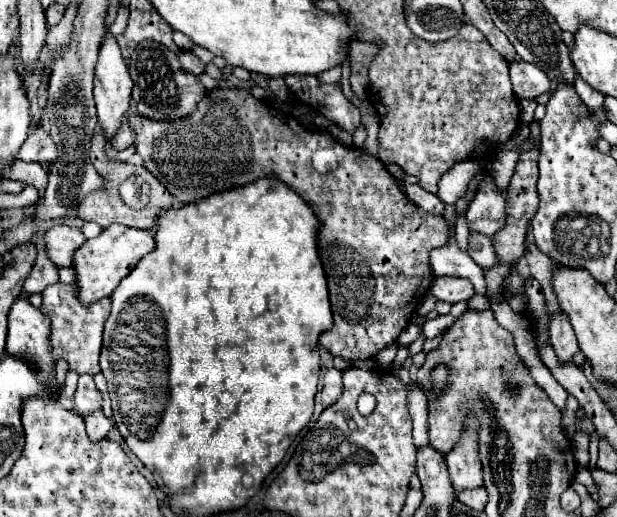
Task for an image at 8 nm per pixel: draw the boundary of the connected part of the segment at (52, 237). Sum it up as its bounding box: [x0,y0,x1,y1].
[44,224,86,266]

